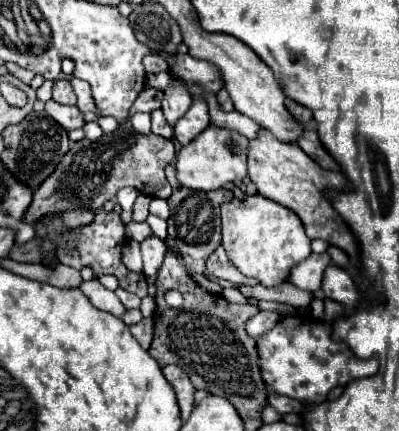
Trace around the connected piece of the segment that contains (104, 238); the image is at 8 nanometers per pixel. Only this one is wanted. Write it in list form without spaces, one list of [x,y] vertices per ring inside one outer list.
[[[100,210],[96,214],[96,220],[93,220],[91,224],[72,228],[66,232],[66,236],[74,236],[77,246],[72,254],[68,254],[64,246],[60,246],[58,249],[60,263],[68,264],[68,266],[72,266],[76,270],[82,270],[84,266],[90,266],[94,270],[94,276],[112,274],[112,276],[118,278],[120,288],[124,288],[128,292],[134,292],[140,298],[148,296],[148,284],[146,284],[144,274],[142,272],[132,272],[122,264],[122,246],[126,242],[126,236],[124,236],[124,224],[122,224],[122,220],[120,220],[120,216],[116,212]]]

